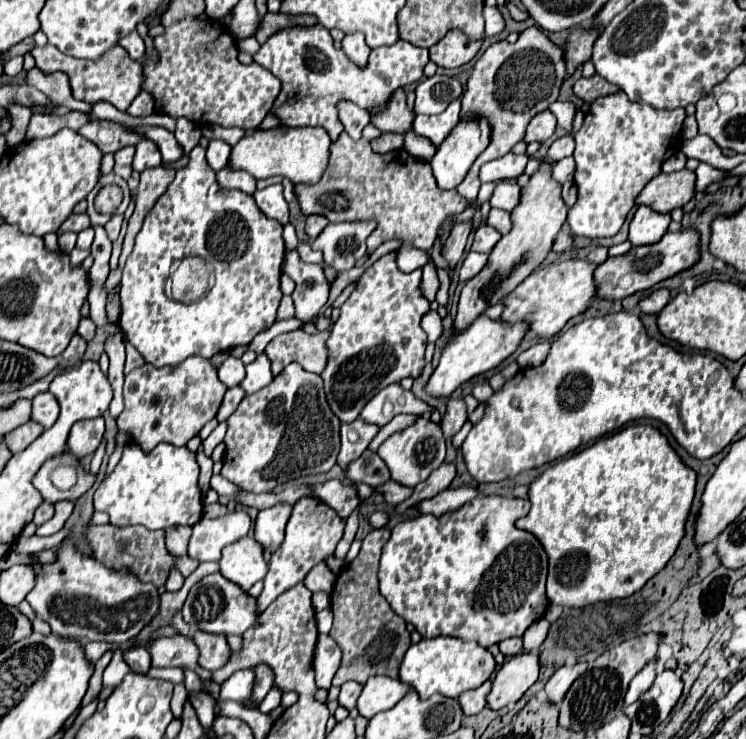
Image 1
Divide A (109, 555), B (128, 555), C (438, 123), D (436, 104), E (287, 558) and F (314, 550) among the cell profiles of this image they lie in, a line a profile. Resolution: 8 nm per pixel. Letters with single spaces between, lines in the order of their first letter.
A B
C
D
E F

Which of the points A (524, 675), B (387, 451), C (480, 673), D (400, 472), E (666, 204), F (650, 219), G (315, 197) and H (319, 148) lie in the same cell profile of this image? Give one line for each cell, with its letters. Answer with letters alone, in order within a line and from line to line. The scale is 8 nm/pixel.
A
B D
C
E
F
G
H

